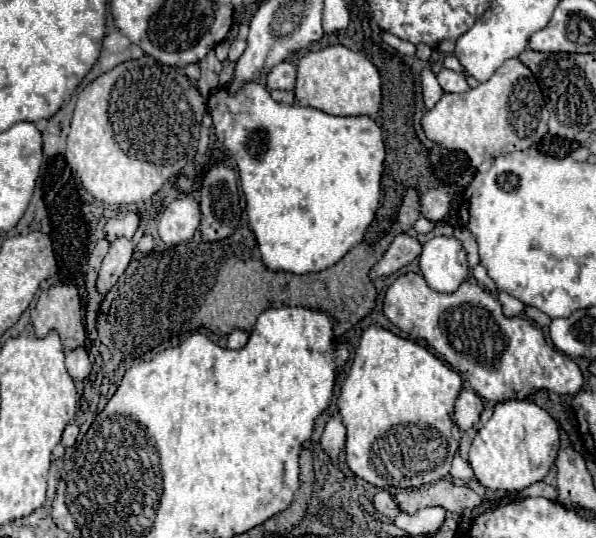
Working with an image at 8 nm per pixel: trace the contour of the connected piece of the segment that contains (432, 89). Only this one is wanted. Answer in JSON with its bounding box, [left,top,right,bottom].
[420,70,442,108]

